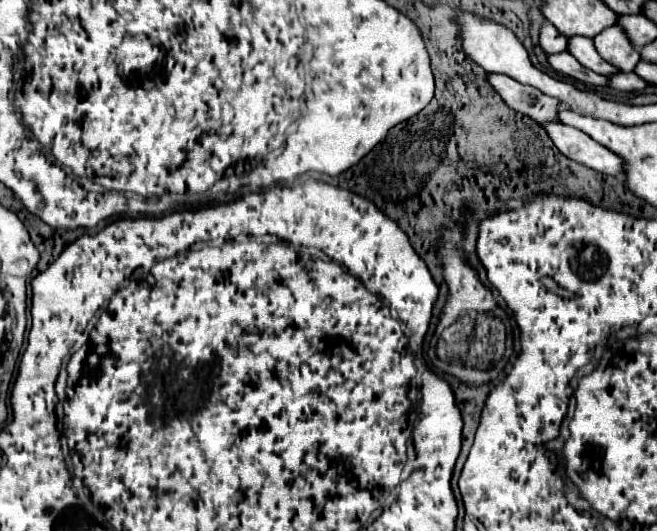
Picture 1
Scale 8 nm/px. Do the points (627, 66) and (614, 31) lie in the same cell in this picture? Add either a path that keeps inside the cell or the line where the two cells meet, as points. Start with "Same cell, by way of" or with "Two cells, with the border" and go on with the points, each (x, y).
Same cell, by way of (623, 49)

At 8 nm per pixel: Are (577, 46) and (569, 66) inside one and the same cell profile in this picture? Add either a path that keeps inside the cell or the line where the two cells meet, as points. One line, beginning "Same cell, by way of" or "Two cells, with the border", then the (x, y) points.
Two cells, with the border (567, 52), (572, 57), (575, 57), (576, 61), (585, 68), (591, 69), (594, 73), (607, 76)

